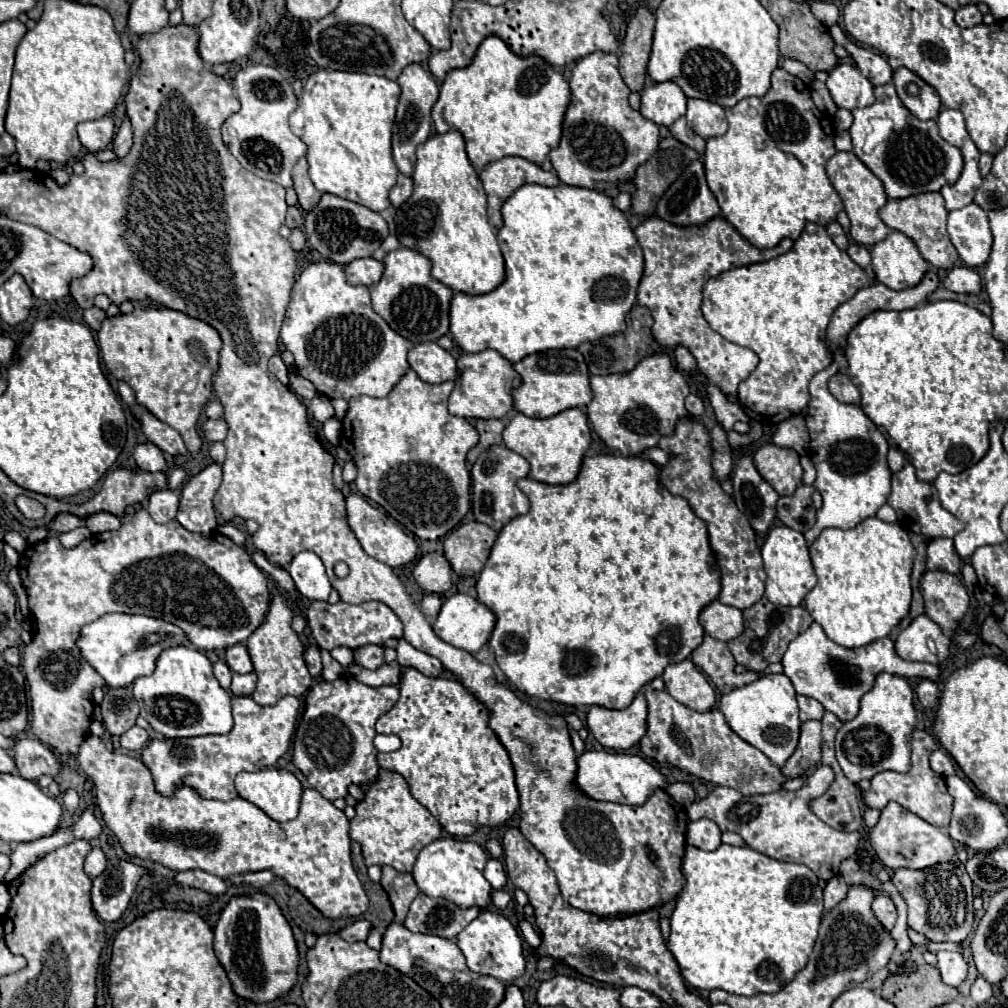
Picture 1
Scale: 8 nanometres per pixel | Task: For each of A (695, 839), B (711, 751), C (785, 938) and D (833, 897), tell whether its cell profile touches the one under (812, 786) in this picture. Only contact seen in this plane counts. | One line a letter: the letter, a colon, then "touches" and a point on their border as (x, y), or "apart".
A: touches (709, 819)
B: touches (744, 793)
C: touches (784, 861)
D: touches (831, 878)

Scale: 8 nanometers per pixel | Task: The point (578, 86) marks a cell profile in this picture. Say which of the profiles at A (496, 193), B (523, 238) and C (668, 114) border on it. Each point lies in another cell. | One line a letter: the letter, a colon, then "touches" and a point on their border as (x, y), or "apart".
A: touches (557, 176)
B: touches (578, 186)
C: touches (649, 120)

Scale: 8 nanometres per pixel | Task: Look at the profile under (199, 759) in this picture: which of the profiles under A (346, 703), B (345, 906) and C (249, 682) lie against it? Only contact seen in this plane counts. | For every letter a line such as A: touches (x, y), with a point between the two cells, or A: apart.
A: touches (296, 723)
B: touches (179, 787)
C: touches (241, 695)

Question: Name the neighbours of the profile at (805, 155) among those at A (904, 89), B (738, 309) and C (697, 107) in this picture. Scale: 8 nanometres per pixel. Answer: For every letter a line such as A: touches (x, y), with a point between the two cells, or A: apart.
A: apart
B: touches (806, 225)
C: touches (727, 127)

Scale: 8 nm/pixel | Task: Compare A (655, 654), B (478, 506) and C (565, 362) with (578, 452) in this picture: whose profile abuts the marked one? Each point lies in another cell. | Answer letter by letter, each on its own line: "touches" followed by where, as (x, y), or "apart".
A: touches (559, 484)
B: touches (519, 455)
C: touches (550, 415)

